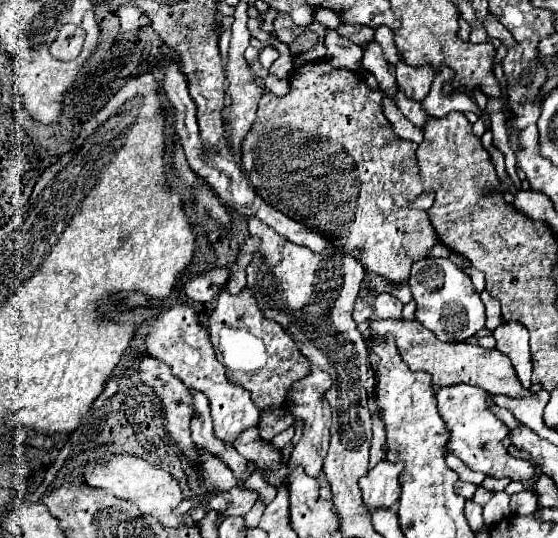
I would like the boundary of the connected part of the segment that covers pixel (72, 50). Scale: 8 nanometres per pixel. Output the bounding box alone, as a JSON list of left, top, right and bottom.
[50,25,84,59]

